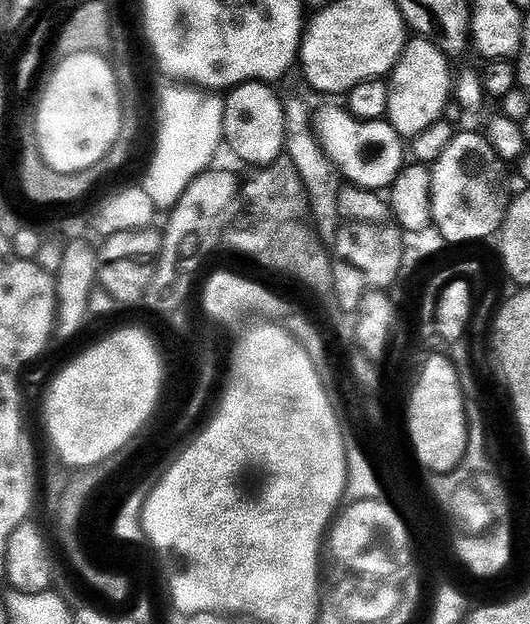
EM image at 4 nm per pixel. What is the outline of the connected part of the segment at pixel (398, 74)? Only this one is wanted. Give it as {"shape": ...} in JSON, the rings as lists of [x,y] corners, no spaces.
{"shape":[[[413,37],[406,42],[405,51],[388,76],[389,114],[387,121],[396,129],[402,140],[411,141],[423,129],[442,122],[445,106],[451,103],[455,91],[455,76],[449,72],[450,60],[429,37]]]}

